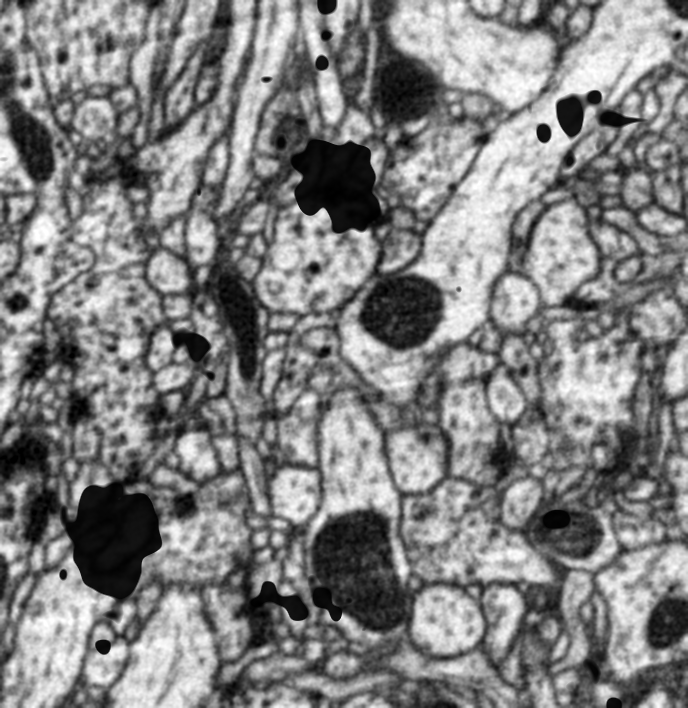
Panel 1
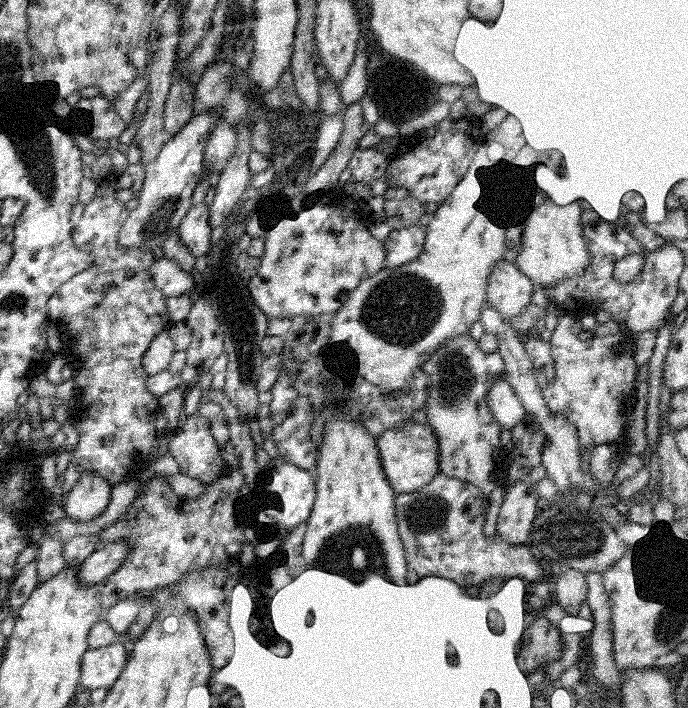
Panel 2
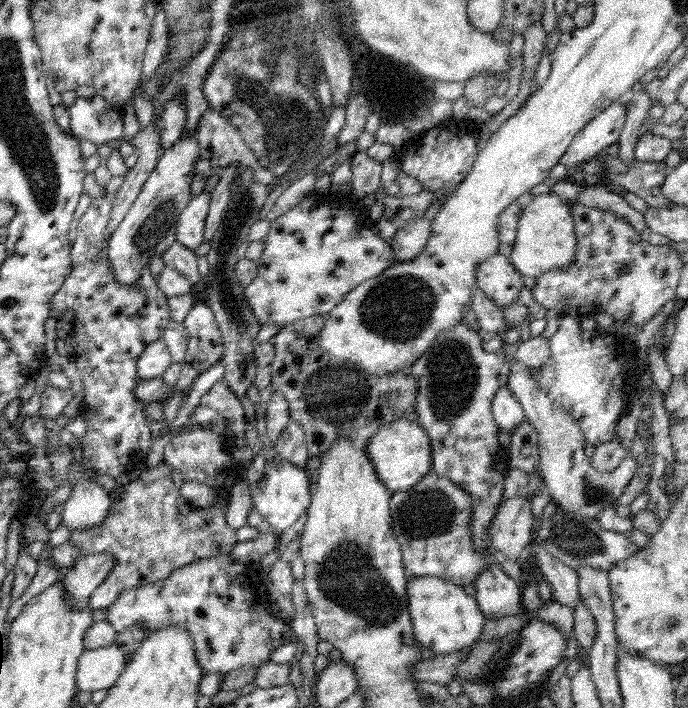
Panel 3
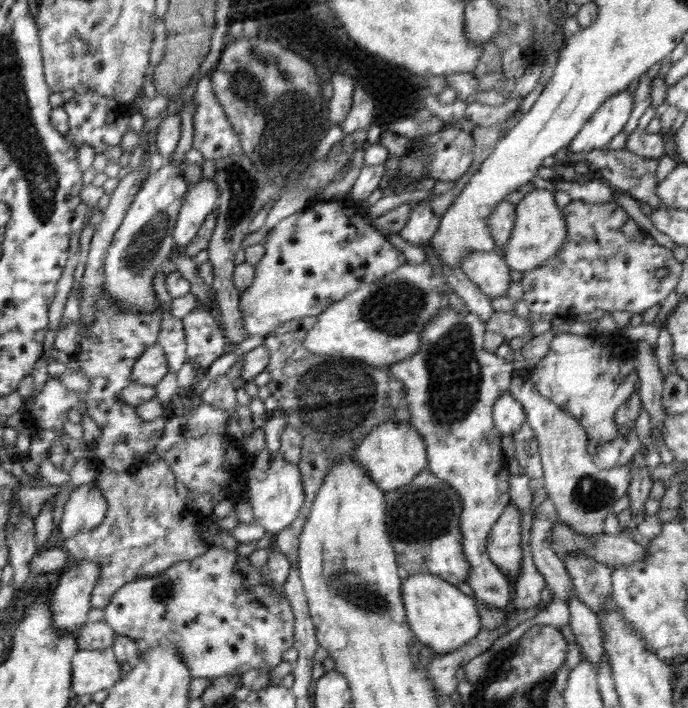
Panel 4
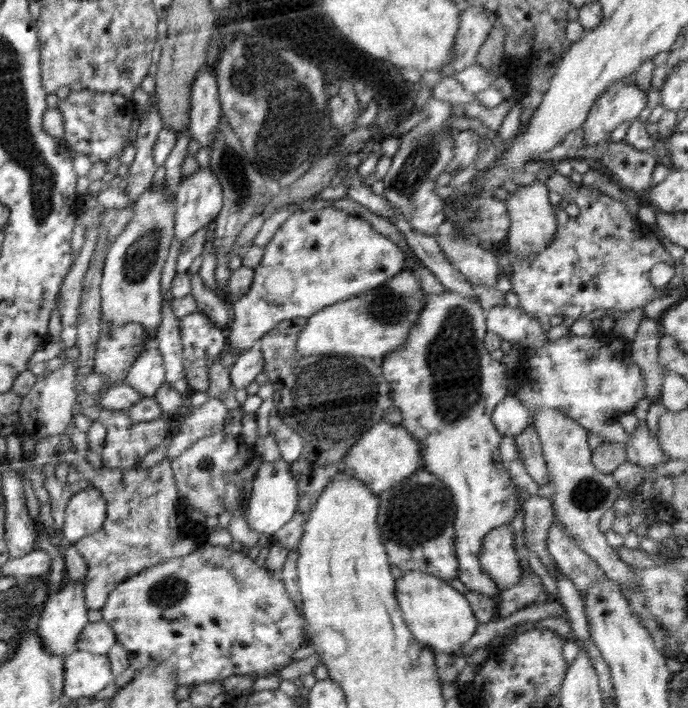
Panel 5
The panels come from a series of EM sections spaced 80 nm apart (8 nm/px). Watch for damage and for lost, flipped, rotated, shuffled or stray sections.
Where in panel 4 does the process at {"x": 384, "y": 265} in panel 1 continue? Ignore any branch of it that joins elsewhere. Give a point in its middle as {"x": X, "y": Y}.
{"x": 423, "y": 225}

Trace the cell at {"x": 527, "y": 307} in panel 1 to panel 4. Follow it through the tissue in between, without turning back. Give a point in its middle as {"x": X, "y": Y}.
{"x": 488, "y": 270}

